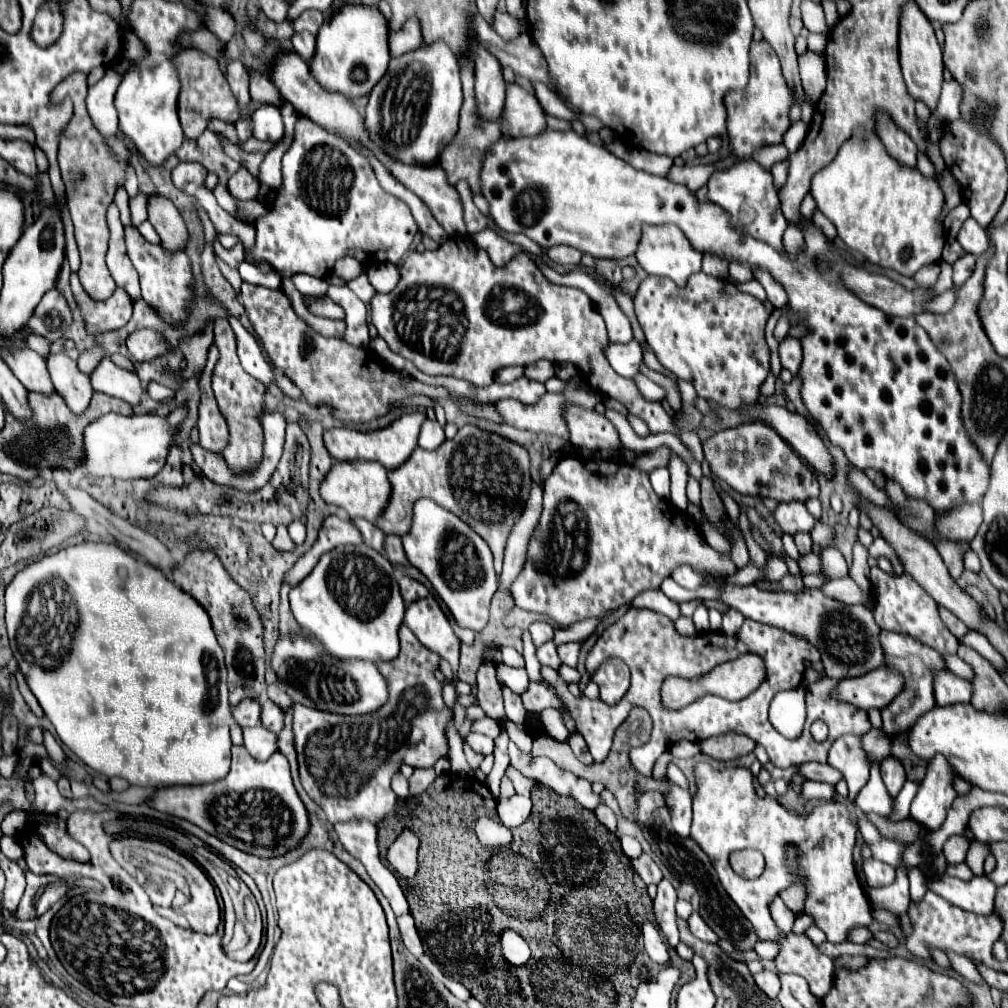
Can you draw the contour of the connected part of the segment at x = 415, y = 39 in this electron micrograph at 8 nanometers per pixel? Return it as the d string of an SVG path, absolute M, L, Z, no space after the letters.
M410 18L402 28L388 30L388 46L390 46L390 56L406 54L410 50L416 50L422 46L422 34L416 18Z

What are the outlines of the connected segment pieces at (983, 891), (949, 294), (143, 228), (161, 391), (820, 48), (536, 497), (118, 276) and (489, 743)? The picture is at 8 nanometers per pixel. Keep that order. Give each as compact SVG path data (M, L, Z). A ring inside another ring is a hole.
M934 874L928 878L928 888L938 892L948 902L962 906L968 912L974 914L990 914L994 906L994 892L996 886L986 878L972 878L968 882L948 876L948 874Z
M952 287L940 296L936 297L932 302L926 304L926 311L933 314L943 314L952 309L956 301L956 287Z
M149 220L144 221L142 224L140 224L138 227L139 232L148 240L148 242L152 244L159 244L160 243L160 237L155 231L152 224L149 222Z
M151 381L146 389L148 395L157 401L163 401L166 398L173 397L175 394L166 386L163 386L155 381Z
M810 34L810 36L808 36L808 48L814 50L816 54L824 54L826 36L824 36L824 34Z
M534 482L534 490L526 502L526 510L520 518L520 522L514 526L510 538L508 538L508 546L506 546L506 556L504 556L504 570L498 578L498 584L510 594L510 586L514 582L514 578L522 572L522 566L526 562L526 552L528 552L528 542L530 536L538 524L542 512L542 488Z
M116 204L108 206L108 228L110 228L110 248L106 256L108 270L118 286L122 286L132 300L136 302L140 298L140 284L138 284L138 272L134 270L124 244L124 228L118 216Z
M470 734L468 738L466 738L466 742L470 744L470 748L472 750L476 750L478 754L482 754L482 756L486 756L486 754L492 754L492 750L494 750L494 740L490 738L490 736L484 736L484 734Z

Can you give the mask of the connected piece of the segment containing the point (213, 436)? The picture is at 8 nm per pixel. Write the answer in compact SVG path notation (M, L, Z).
M212 344L208 350L206 366L198 380L198 388L200 388L200 408L198 408L200 440L198 442L200 442L200 446L204 446L212 452L222 452L224 446L228 444L228 426L224 422L224 416L218 410L214 390L212 390L212 370L214 370L216 362L218 362L218 348L216 348L216 344Z

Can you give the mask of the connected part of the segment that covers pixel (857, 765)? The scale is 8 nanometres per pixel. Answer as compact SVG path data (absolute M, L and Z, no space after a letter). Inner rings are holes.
M844 734L840 736L828 754L828 764L840 770L848 782L848 800L852 802L854 796L860 792L860 788L868 782L868 768L870 762L866 762L866 750L862 748L862 736L856 734Z

